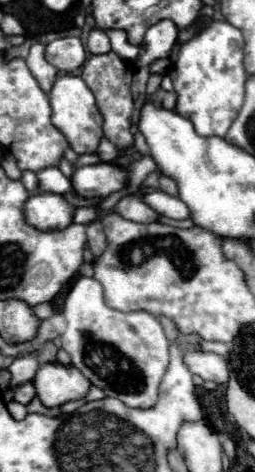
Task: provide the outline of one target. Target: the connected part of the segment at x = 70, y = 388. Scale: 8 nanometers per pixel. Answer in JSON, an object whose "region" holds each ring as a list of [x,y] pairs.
{"region":[[[61,363],[41,365],[33,377],[33,385],[45,407],[59,407],[67,401],[81,399],[91,387],[89,379],[83,377],[79,369]]]}

